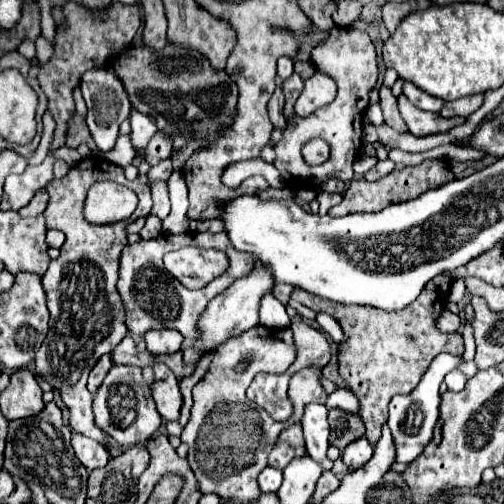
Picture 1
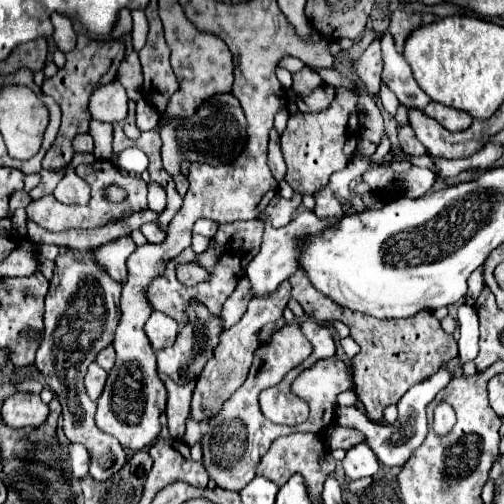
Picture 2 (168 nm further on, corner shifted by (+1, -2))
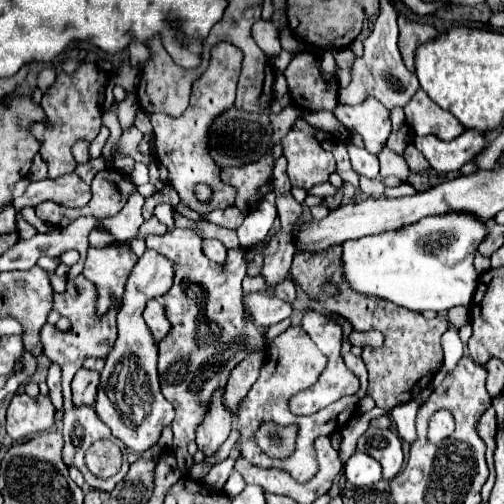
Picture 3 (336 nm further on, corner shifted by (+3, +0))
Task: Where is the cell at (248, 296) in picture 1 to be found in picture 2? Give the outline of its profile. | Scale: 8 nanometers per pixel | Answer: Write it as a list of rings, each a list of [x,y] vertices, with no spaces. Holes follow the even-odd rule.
[[[300,211],[286,227],[280,227],[280,229],[274,229],[268,223],[264,229],[260,251],[256,253],[256,257],[246,267],[246,273],[250,279],[250,299],[260,299],[260,297],[272,295],[280,287],[280,283],[288,281],[288,277],[298,269],[298,263],[296,263],[298,239],[304,235],[320,233],[322,229],[326,229],[330,225],[336,225],[336,221],[320,221],[312,211]]]

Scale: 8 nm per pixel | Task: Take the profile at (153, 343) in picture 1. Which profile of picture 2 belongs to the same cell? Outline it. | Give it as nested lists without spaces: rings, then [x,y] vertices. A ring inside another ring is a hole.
[[[152,311],[144,329],[154,351],[174,345],[174,339],[178,335],[178,323],[160,311]]]

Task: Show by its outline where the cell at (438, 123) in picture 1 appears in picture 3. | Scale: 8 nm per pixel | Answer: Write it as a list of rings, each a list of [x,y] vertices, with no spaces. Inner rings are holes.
[[[466,129],[460,137],[452,141],[442,141],[434,135],[414,137],[414,145],[424,153],[424,157],[428,159],[434,171],[452,173],[452,171],[460,171],[464,163],[472,161],[484,149],[484,135]]]

